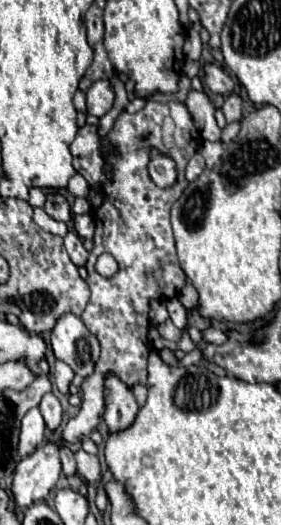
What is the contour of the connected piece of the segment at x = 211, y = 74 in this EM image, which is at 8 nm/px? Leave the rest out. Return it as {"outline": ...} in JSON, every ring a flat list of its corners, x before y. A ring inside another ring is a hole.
{"outline":[[206,65,206,87,212,93,228,97,234,91,234,79,218,65]]}

